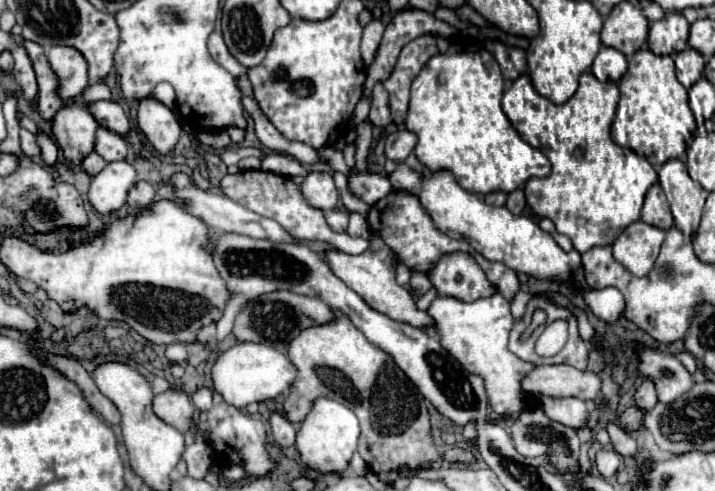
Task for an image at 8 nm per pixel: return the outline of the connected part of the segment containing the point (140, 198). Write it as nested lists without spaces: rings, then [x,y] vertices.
[[[137,181],[131,189],[129,189],[129,197],[127,203],[135,209],[145,209],[155,201],[155,187],[147,181]]]

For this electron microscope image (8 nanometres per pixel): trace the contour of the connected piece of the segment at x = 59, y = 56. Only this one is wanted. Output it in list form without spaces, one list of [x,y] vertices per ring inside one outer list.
[[[53,45],[47,59],[59,77],[59,93],[63,99],[79,95],[87,87],[87,61],[83,53],[67,45]]]

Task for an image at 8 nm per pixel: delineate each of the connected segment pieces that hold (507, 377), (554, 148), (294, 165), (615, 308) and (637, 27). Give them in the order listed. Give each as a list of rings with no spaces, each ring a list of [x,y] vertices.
[[[495,291],[491,297],[483,297],[471,303],[459,301],[455,297],[437,297],[431,307],[427,309],[435,319],[435,327],[441,335],[441,345],[471,373],[483,377],[489,403],[495,413],[499,415],[513,415],[521,413],[529,407],[537,407],[537,399],[531,395],[523,395],[521,381],[527,373],[535,369],[533,363],[519,359],[515,353],[509,351],[509,333],[515,325],[509,301]]]
[[[527,73],[515,79],[513,85],[503,95],[503,111],[517,129],[517,133],[521,135],[521,139],[527,141],[531,147],[539,149],[541,153],[545,153],[547,159],[553,163],[551,175],[541,179],[531,177],[525,183],[527,203],[539,217],[549,217],[555,223],[555,229],[561,235],[567,235],[579,253],[585,253],[591,247],[611,245],[627,225],[635,223],[641,215],[643,195],[657,181],[657,173],[647,159],[639,157],[629,149],[621,149],[611,139],[611,123],[615,117],[617,103],[619,103],[617,85],[601,83],[593,73],[583,73],[579,77],[579,87],[575,95],[563,105],[555,105],[549,99],[541,97],[533,89],[531,77]]]
[[[267,153],[265,159],[261,161],[261,169],[279,173],[285,177],[305,177],[309,173],[309,169],[305,165],[301,165],[297,159],[293,159],[289,155],[281,155],[281,153]]]
[[[607,287],[601,291],[588,289],[583,291],[585,303],[595,313],[595,317],[603,319],[605,323],[615,323],[623,317],[625,309],[625,297],[615,287]]]
[[[621,1],[605,19],[601,41],[603,45],[621,51],[625,57],[631,57],[645,45],[647,33],[649,21],[643,17],[641,9],[629,1]]]

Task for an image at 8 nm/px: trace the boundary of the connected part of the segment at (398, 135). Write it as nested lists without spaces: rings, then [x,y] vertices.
[[[403,129],[403,131],[395,131],[391,135],[387,135],[385,139],[385,155],[391,161],[403,163],[407,159],[407,155],[415,149],[417,145],[417,135]]]

